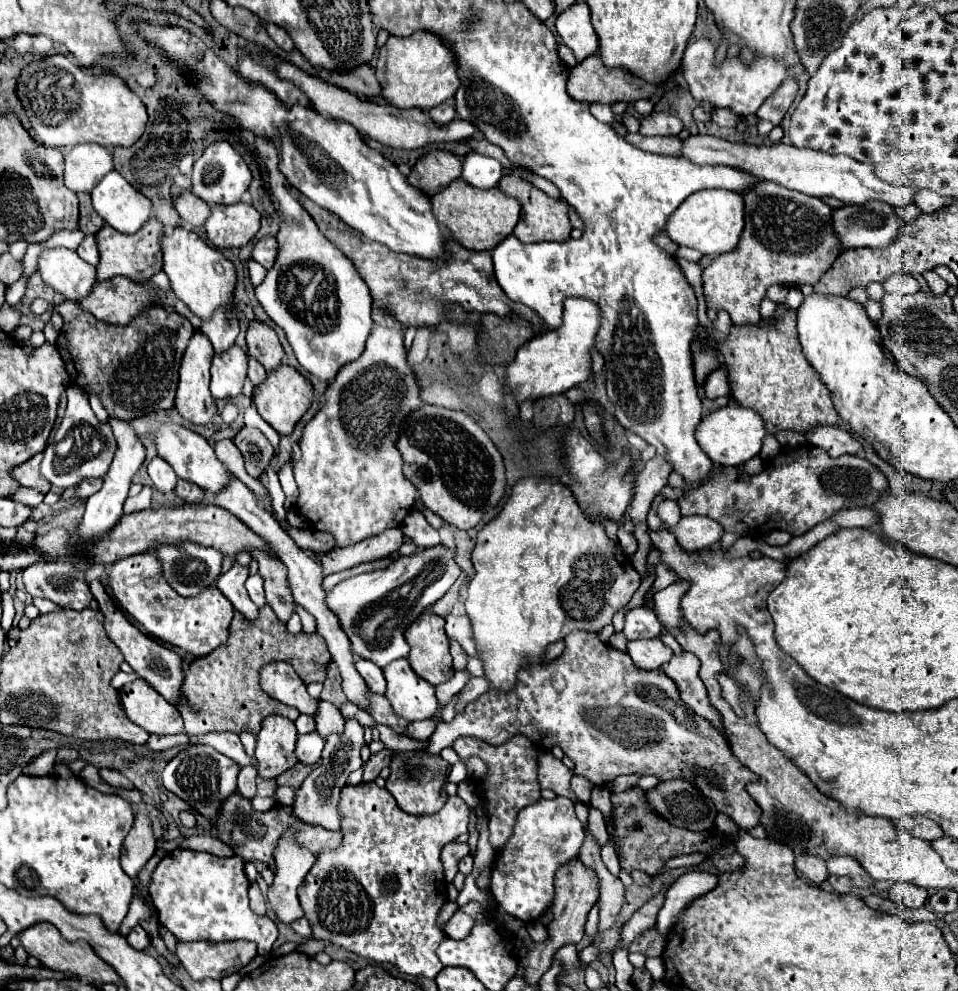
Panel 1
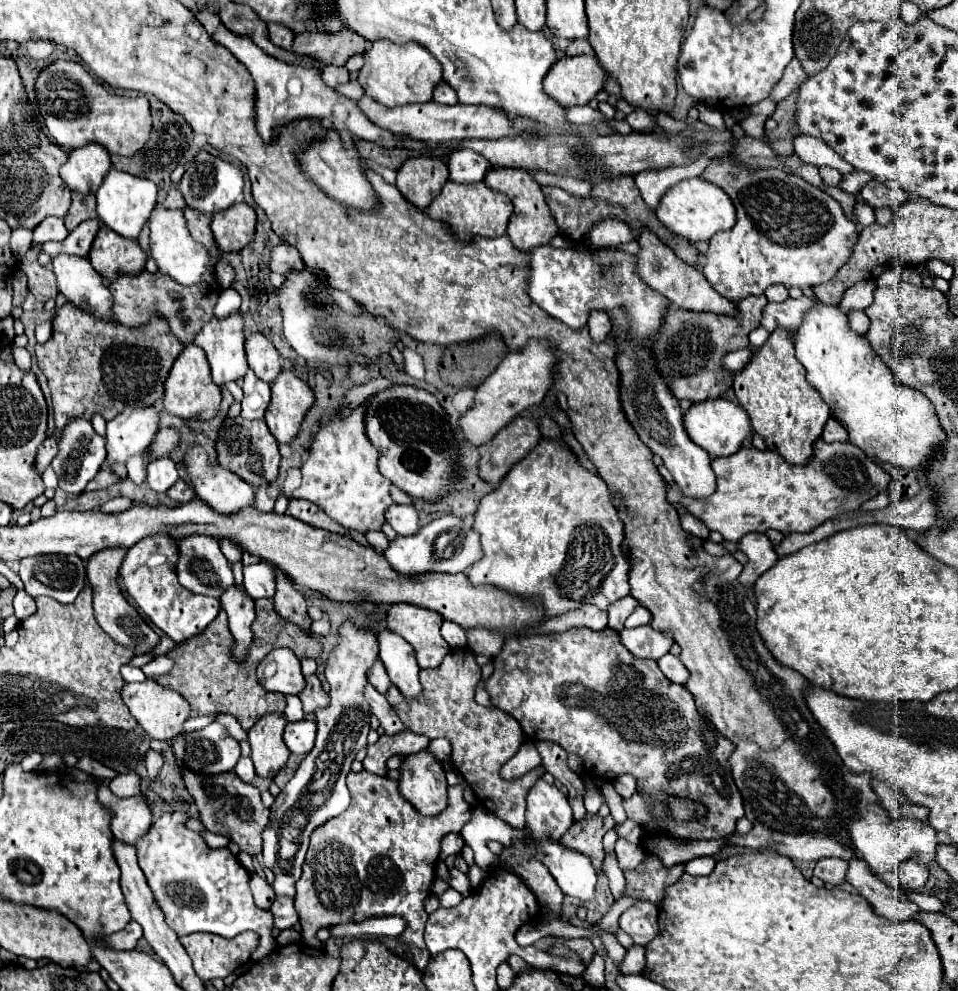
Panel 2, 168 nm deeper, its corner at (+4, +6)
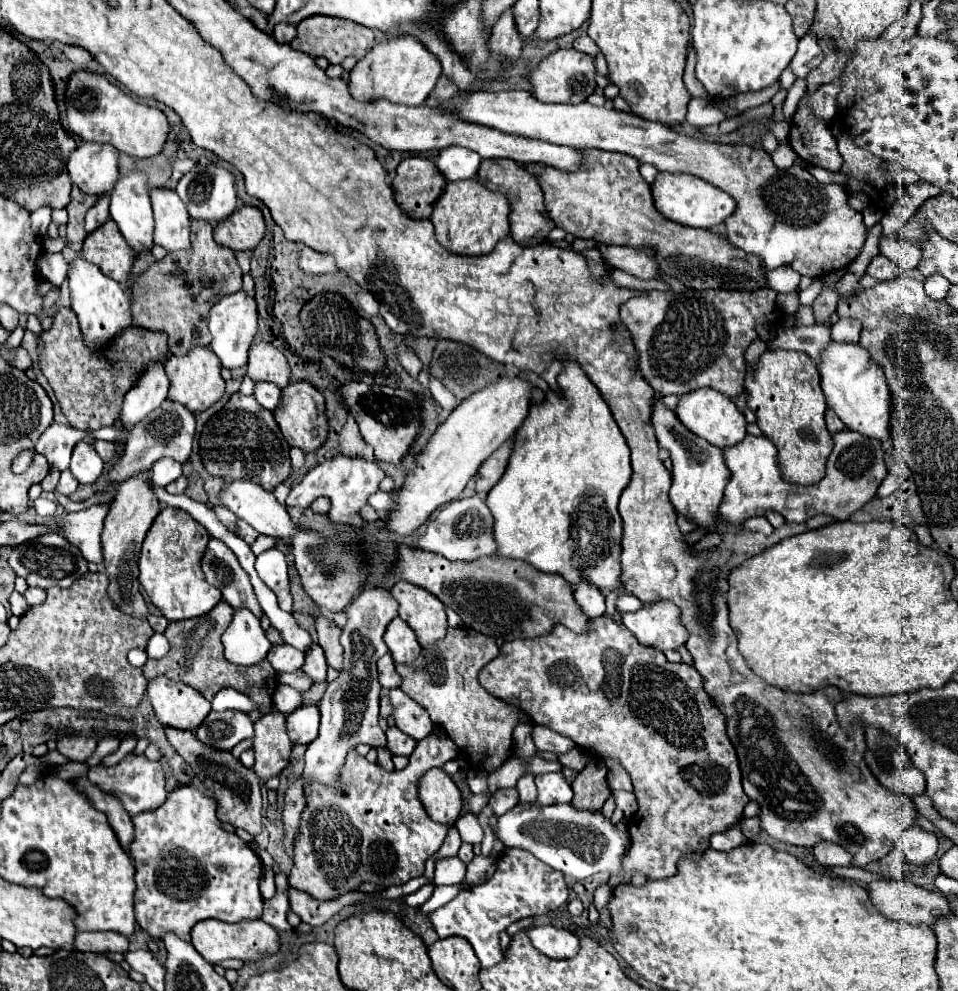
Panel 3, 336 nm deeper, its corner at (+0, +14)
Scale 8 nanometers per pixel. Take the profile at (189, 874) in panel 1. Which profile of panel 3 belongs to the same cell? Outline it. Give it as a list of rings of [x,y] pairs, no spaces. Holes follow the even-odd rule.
[[[180,786],[168,794],[166,802],[150,812],[138,814],[134,822],[134,844],[130,854],[136,866],[136,894],[134,908],[138,924],[154,938],[162,938],[164,932],[174,932],[182,940],[191,942],[190,932],[200,920],[216,918],[222,922],[260,920],[264,900],[258,892],[258,878],[262,874],[260,858],[242,842],[236,834],[224,832],[216,818],[216,804],[210,796],[204,796],[194,786]]]

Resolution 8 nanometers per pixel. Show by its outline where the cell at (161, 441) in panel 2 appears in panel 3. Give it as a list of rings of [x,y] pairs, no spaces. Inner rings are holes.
[[[166,400],[158,410],[154,410],[154,414],[150,414],[150,418],[146,418],[146,422],[138,424],[136,430],[130,432],[128,438],[128,448],[124,450],[124,456],[108,470],[108,480],[110,482],[126,482],[132,476],[138,476],[142,470],[150,470],[152,464],[164,456],[170,456],[178,462],[186,462],[190,452],[192,452],[192,440],[194,440],[194,430],[196,430],[196,420],[194,414],[190,410],[186,410],[184,406],[178,406],[176,402]]]

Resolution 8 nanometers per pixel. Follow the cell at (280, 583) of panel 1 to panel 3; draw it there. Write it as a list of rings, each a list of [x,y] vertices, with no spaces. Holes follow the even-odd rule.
[[[316,616],[316,632],[318,632],[318,644],[324,648],[326,660],[332,668],[342,668],[342,646],[340,646],[340,628],[328,620],[326,616]]]

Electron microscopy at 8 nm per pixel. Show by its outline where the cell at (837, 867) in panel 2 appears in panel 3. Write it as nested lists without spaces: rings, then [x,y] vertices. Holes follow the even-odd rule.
[[[820,842],[818,846],[814,846],[814,858],[822,866],[852,866],[850,852],[842,850],[842,846],[830,844],[830,842]]]

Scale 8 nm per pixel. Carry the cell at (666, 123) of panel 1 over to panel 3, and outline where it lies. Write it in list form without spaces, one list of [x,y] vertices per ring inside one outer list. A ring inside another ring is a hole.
[[[508,90],[508,92],[458,92],[450,100],[442,102],[442,112],[480,126],[488,126],[506,134],[516,134],[524,138],[538,138],[552,144],[566,144],[574,148],[596,148],[608,152],[622,152],[634,156],[640,162],[654,164],[664,172],[690,172],[720,190],[728,192],[736,200],[736,212],[726,220],[726,240],[744,250],[746,254],[754,254],[760,258],[762,268],[772,272],[780,266],[792,266],[800,276],[808,278],[824,278],[844,266],[848,266],[862,250],[866,242],[866,226],[862,222],[862,214],[848,206],[848,192],[840,184],[820,184],[806,168],[790,166],[780,170],[768,152],[760,148],[750,148],[746,144],[718,144],[706,142],[696,136],[688,136],[676,128],[670,128],[662,122],[644,120],[636,114],[620,112],[610,106],[592,106],[588,102],[582,104],[546,104],[536,100],[530,92],[524,90]]]

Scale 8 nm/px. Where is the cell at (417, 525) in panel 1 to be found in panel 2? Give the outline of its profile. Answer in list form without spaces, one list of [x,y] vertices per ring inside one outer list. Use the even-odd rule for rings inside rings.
[[[394,504],[390,510],[386,510],[386,522],[398,532],[398,534],[414,534],[418,526],[418,514],[412,506],[404,504]]]

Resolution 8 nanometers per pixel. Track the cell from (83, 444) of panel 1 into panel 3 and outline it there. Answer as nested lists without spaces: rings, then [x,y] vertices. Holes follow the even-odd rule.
[[[86,436],[74,446],[72,452],[72,462],[70,462],[70,472],[80,484],[94,484],[98,476],[102,474],[104,462],[94,450],[94,438]]]

